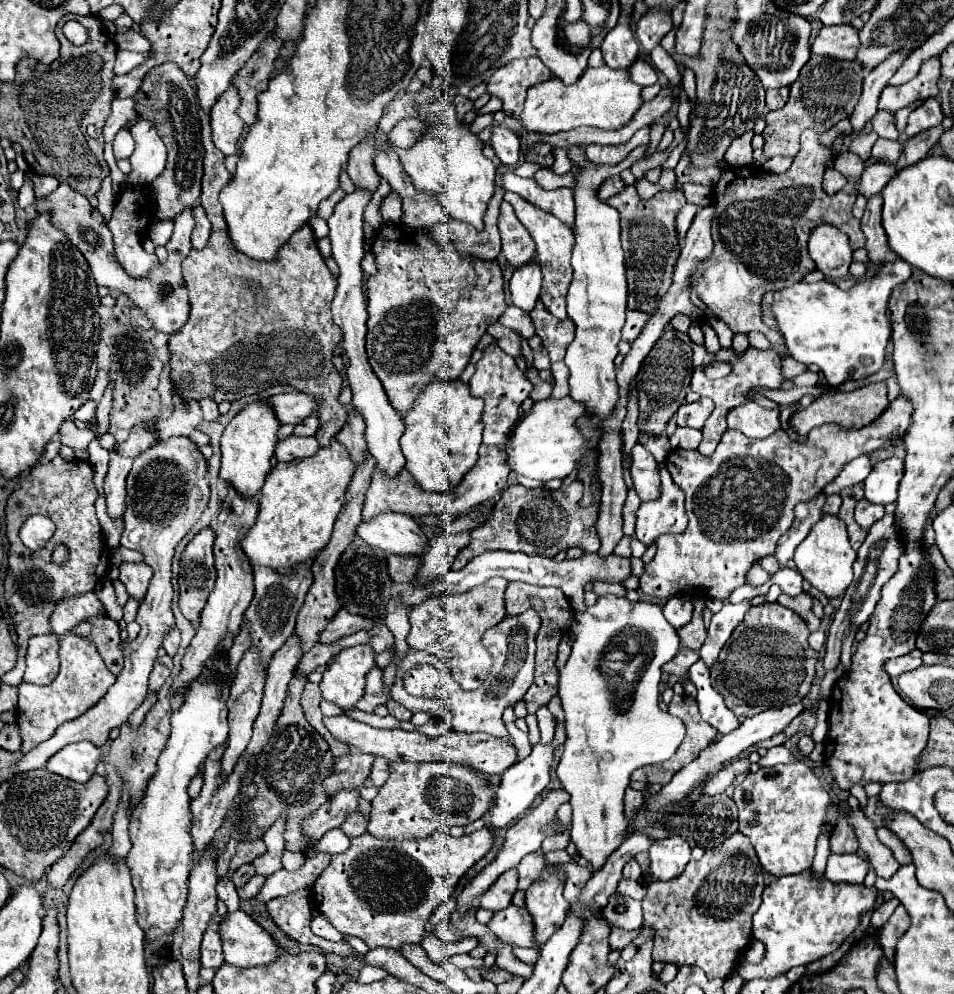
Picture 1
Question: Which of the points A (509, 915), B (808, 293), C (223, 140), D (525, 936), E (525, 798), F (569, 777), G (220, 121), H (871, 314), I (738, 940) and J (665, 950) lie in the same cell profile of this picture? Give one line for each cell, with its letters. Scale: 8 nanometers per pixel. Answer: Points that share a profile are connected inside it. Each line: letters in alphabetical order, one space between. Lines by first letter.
A D
B H
C G
E
F
I J

